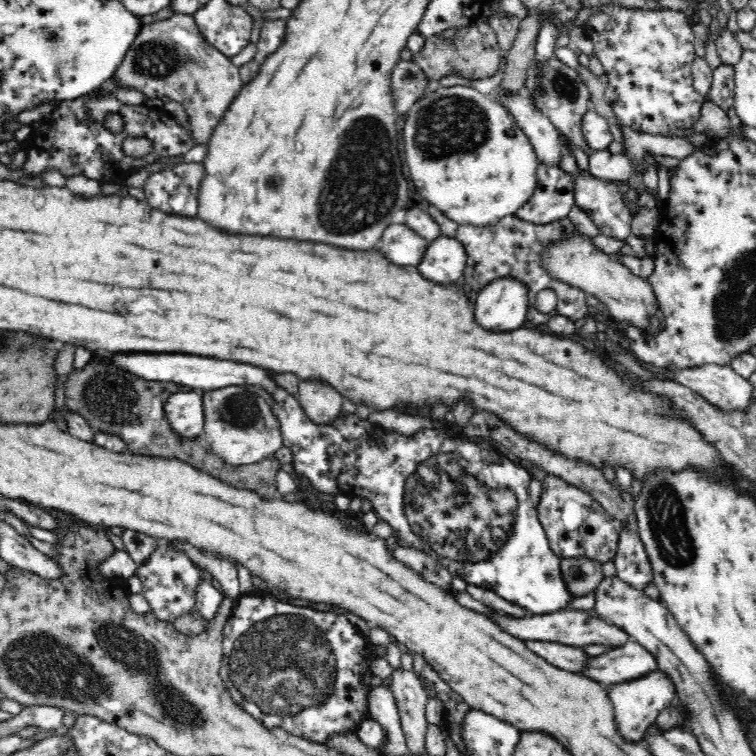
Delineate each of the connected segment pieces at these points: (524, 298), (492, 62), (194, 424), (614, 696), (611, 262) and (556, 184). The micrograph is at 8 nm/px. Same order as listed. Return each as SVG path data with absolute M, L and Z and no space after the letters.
M513 276L496 278L477 293L474 302L478 304L482 326L490 326L490 330L512 330L527 322L530 288L523 280Z
M479 22L464 26L460 30L460 36L454 44L446 44L435 35L425 37L422 50L413 54L413 59L426 71L429 80L434 80L446 76L450 71L460 71L462 78L468 80L484 79L494 76L500 66L504 52L500 48L496 31L487 23Z
M194 390L174 392L163 404L172 429L184 437L200 435L205 422L204 401L203 395Z
M660 669L636 680L607 686L607 693L612 701L614 715L616 715L616 722L618 722L621 734L631 742L642 741L646 726L656 721L662 710L676 705L676 690L674 681Z
M584 234L562 240L560 244L552 246L552 249L545 253L543 264L553 278L582 288L588 295L596 296L608 306L612 317L620 322L648 332L652 328L654 318L664 318L660 310L660 301L649 280L636 276L626 266L618 264L612 255L600 252L592 243L592 239Z
M541 163L533 196L515 215L524 222L544 225L567 217L573 202L572 177L560 166Z

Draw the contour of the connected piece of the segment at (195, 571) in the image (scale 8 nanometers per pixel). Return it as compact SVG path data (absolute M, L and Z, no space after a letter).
M160 544L158 550L150 554L150 560L146 564L137 566L135 573L140 573L140 594L144 596L156 618L172 622L178 615L195 608L195 586L202 578L202 569L171 546Z

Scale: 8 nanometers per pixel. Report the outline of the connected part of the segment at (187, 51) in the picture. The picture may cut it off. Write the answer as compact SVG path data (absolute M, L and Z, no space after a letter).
M174 14L168 19L155 21L153 23L142 25L135 39L131 42L130 50L114 71L114 74L102 84L100 88L92 91L91 98L102 98L102 92L105 94L116 94L116 90L136 90L146 98L168 97L170 100L179 102L189 120L192 138L198 144L205 143L210 134L213 133L215 126L220 122L224 112L230 103L238 96L244 86L241 80L239 68L234 65L230 58L221 54L199 32L193 16L189 14Z

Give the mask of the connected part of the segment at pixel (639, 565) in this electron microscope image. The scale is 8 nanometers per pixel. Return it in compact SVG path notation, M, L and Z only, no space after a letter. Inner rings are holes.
M623 528L618 544L618 554L614 558L616 574L620 580L636 590L644 591L652 583L654 571L644 543L637 533Z

